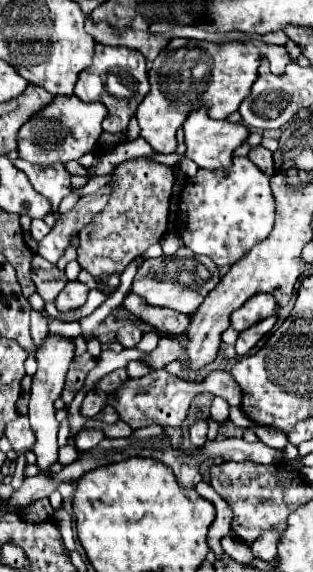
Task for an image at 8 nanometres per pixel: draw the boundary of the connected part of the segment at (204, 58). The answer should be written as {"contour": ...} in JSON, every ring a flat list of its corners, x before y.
{"contour":[[172,40,152,62,152,68,148,72,150,78,150,92,144,98,144,106,140,104,136,110,138,116,138,124,142,128,140,136,156,150,162,154,170,154,176,150,176,130,184,124,186,114,194,108,206,106,212,118,226,118,232,112,238,110,240,102,250,94,250,88,254,84,254,80,258,78,258,66,260,66,260,58,262,54,266,54,270,64,270,70,273,74,281,76,286,68,286,64,290,62,288,52,284,50,284,46,274,46,274,44,266,44,266,42,224,42,224,44,216,44,216,42,204,42,204,40]]}

